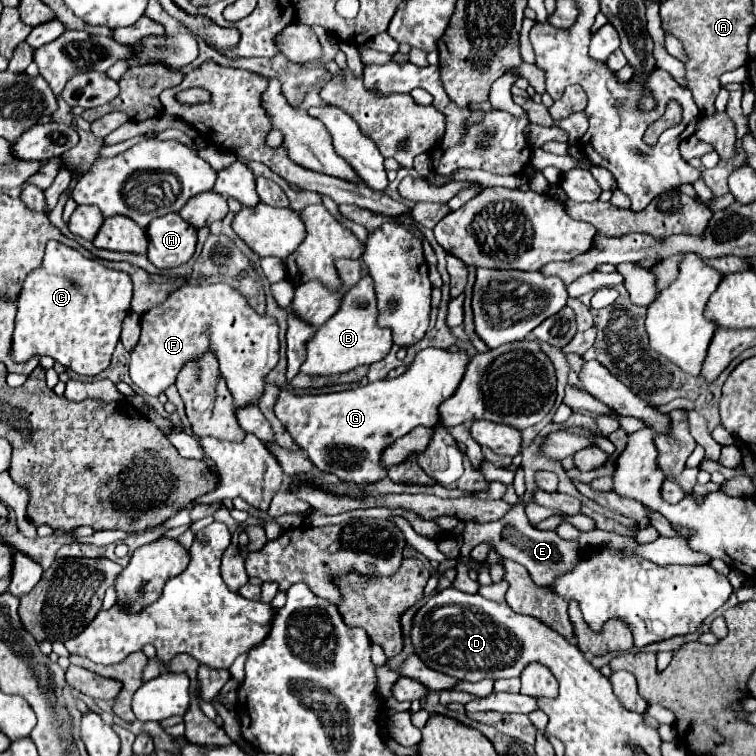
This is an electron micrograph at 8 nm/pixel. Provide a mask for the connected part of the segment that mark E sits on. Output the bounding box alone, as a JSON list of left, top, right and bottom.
[452,466,580,593]

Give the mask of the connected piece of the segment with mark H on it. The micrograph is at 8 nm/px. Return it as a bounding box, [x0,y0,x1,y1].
[148,213,196,269]

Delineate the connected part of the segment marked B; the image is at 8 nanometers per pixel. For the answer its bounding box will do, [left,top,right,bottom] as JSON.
[300,275,392,375]

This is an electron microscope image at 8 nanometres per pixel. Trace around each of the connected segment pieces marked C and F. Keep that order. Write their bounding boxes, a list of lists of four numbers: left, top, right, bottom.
[[10,241,132,375],[130,283,278,409]]

